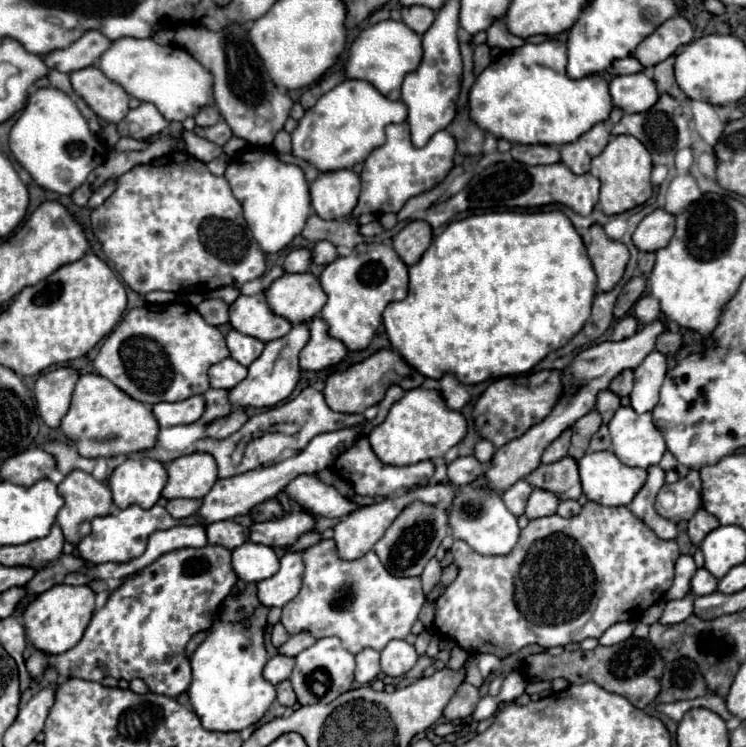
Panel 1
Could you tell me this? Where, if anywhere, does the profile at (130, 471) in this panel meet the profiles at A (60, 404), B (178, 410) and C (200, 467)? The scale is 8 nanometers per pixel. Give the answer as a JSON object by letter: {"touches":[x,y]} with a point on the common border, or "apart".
{"A":"apart","B":"apart","C":{"touches":[166,480]}}

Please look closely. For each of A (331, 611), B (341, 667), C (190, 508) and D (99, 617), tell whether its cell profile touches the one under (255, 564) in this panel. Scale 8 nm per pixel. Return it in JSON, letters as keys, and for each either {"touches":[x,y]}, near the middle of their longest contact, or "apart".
{"A":"apart","B":"apart","C":"apart","D":{"touches":[232,566]}}

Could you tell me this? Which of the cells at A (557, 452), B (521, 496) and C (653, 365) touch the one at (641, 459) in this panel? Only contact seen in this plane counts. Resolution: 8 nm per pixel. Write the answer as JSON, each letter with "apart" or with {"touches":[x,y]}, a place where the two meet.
{"A":"apart","B":"apart","C":{"touches":[637,411]}}

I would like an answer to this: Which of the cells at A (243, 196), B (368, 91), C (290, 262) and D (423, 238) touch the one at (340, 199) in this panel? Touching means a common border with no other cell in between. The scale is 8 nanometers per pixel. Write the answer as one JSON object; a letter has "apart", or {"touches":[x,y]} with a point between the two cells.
{"A":{"touches":[310,197]},"B":{"touches":[336,169]},"C":"apart","D":"apart"}

